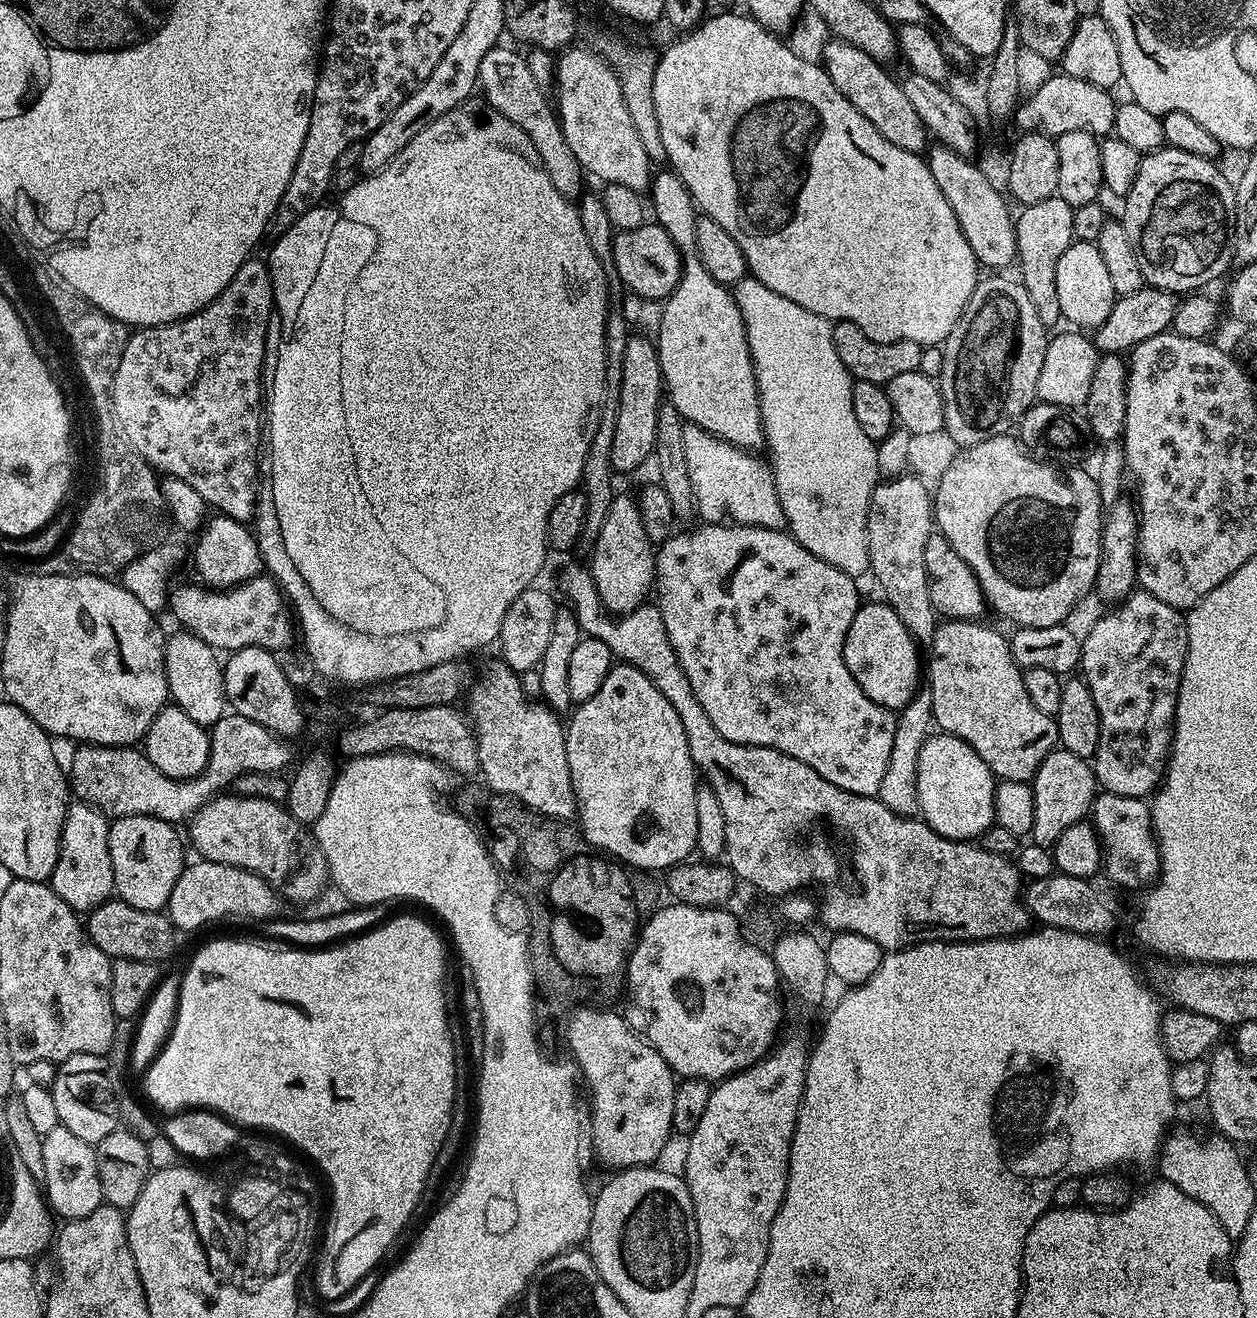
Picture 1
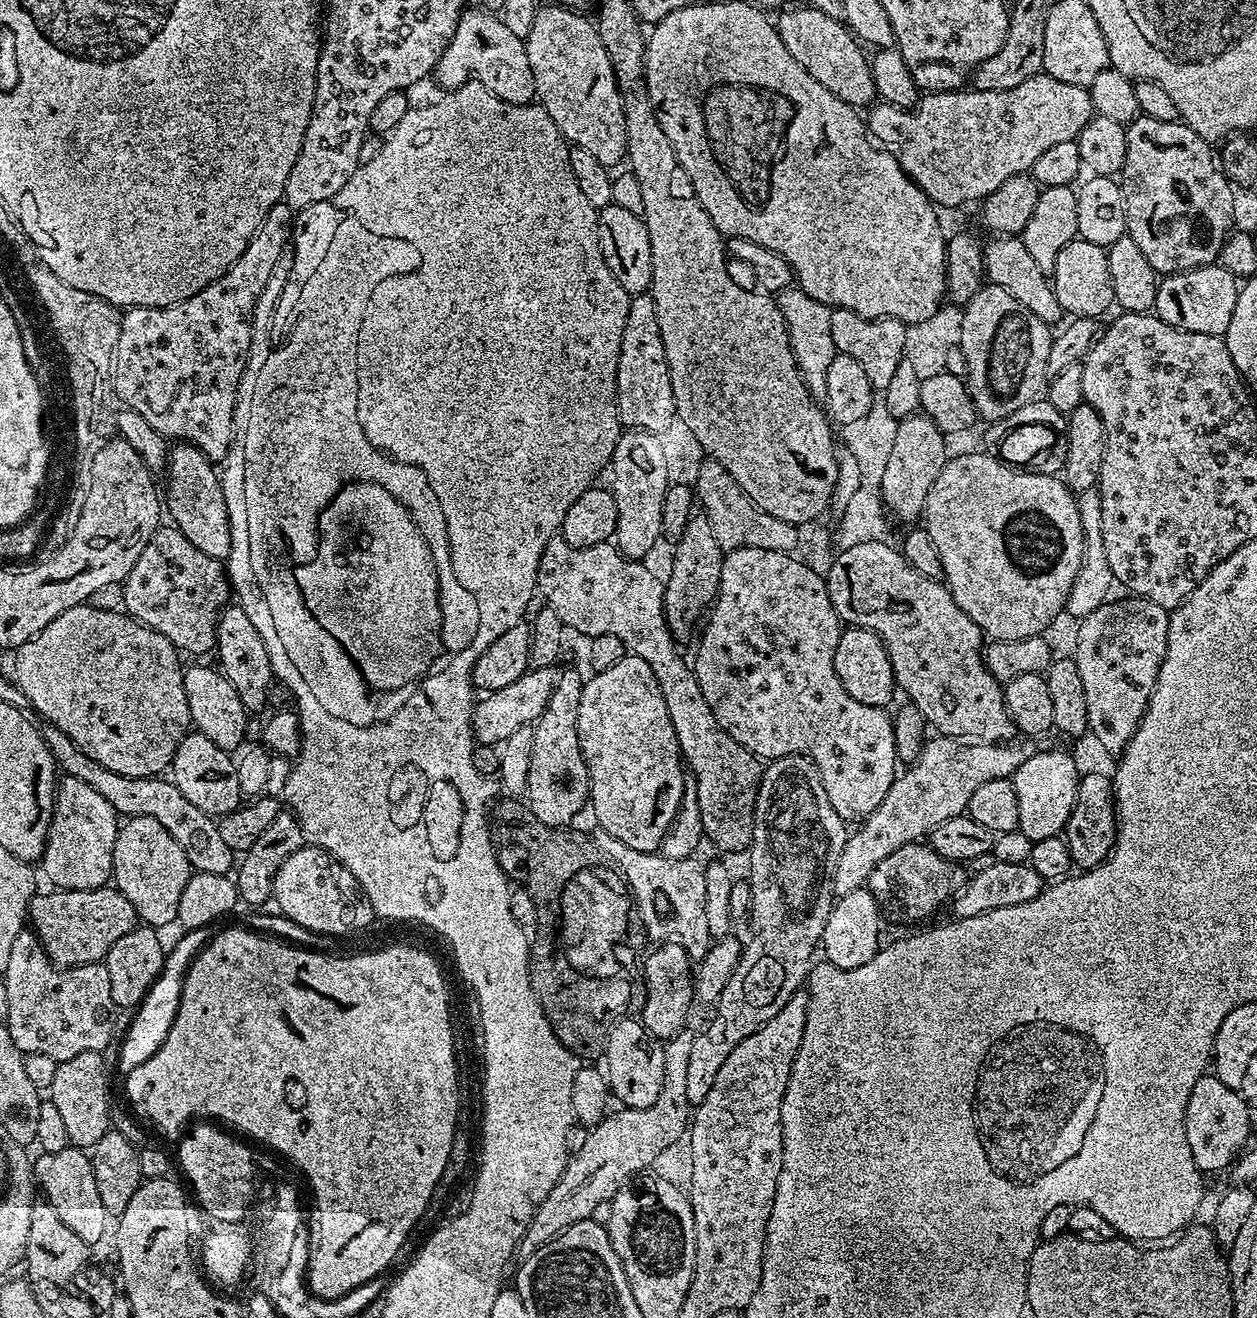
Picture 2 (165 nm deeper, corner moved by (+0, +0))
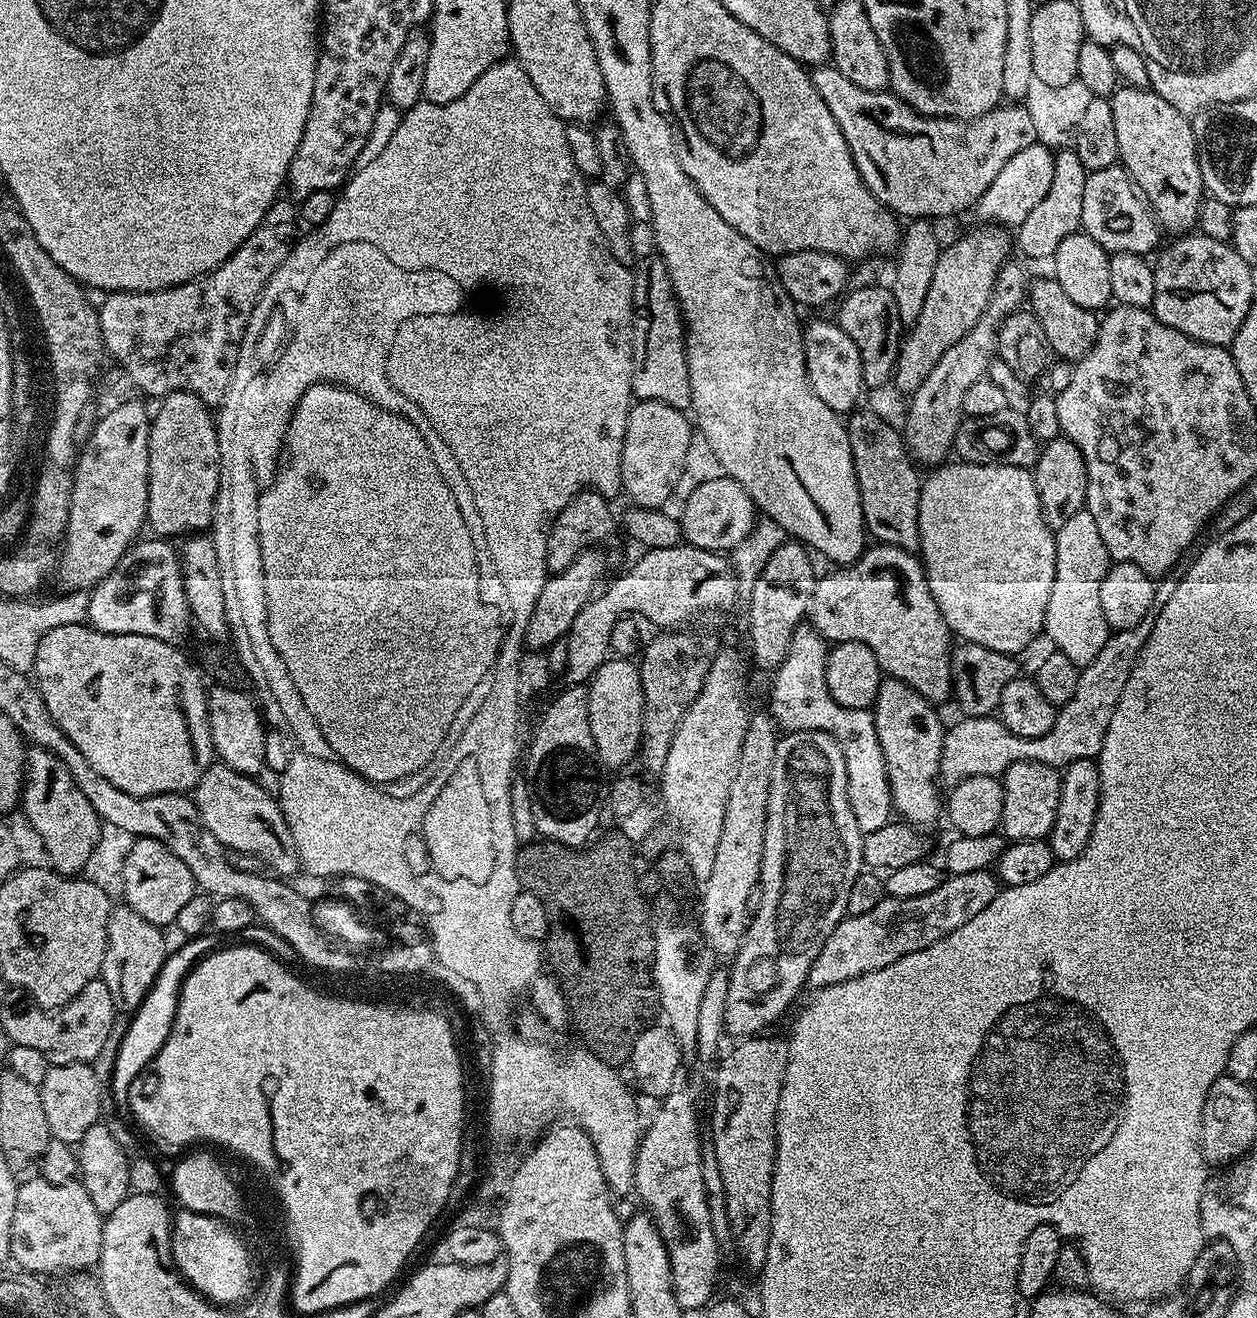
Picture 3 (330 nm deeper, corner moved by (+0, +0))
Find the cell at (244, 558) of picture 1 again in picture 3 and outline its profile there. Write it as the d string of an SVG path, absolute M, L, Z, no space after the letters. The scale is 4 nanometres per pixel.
M171 392L169 396L163 397L159 401L160 409L155 409L154 415L151 417L152 425L150 426L150 446L148 447L148 519L146 521L149 529L153 528L155 535L160 538L183 538L189 534L200 534L212 527L212 514L215 510L216 495L219 490L219 474L220 474L220 454L219 454L219 438L216 433L217 421L214 419L213 413L210 411L209 405L202 402L202 398L198 398L192 392Z

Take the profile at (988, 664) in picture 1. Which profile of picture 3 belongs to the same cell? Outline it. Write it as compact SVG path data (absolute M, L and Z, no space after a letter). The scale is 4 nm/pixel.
M876 542L865 547L854 563L824 572L816 581L810 623L833 645L862 642L870 646L885 677L905 680L929 702L952 696L954 637L930 594L923 563L909 549Z

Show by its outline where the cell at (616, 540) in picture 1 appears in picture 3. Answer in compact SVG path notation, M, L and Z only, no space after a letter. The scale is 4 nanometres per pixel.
M636 400L626 418L626 438L622 442L622 466L620 467L620 486L623 495L629 496L631 503L638 508L664 508L671 498L672 491L684 476L688 464L688 451L692 448L694 424L681 409L666 406L666 402Z

